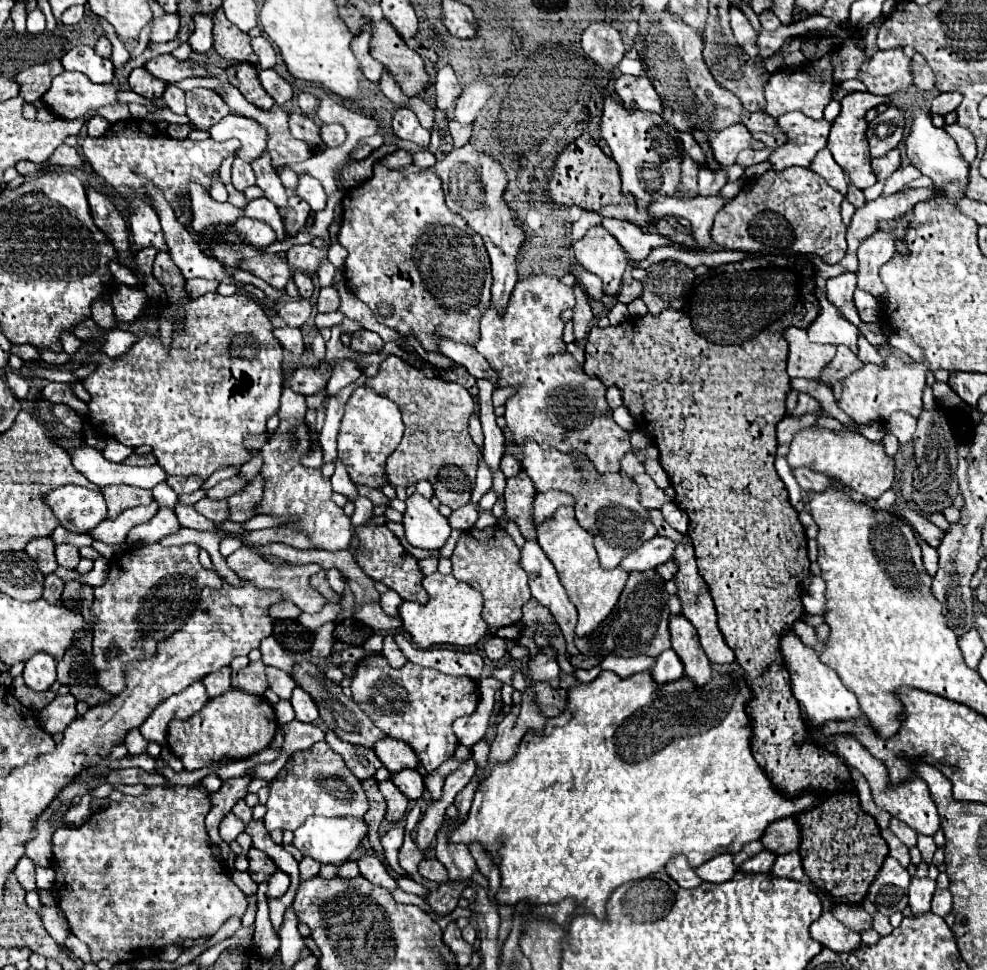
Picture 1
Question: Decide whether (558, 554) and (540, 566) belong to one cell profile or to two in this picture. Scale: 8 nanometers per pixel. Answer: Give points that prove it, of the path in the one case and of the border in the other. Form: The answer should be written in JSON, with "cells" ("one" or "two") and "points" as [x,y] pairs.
{"cells":"two","points":[[536,541],[555,567],[569,600],[577,609],[576,637]]}

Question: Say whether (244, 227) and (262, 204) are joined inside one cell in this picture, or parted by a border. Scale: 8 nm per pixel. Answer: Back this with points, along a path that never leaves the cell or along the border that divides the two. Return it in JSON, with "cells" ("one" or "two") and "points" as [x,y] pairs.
{"cells":"two","points":[[244,215],[246,217],[252,219],[259,219],[263,222],[266,222],[267,224],[270,224],[273,227],[273,230],[276,232],[278,240]]}

